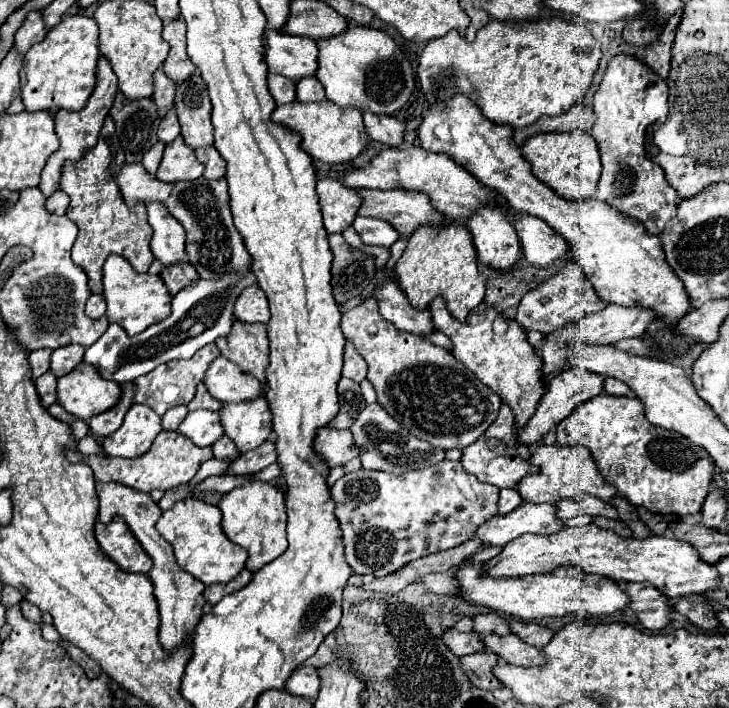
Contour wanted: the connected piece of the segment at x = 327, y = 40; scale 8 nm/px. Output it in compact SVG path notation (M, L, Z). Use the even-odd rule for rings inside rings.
M349 25L343 33L335 37L323 37L319 43L319 67L315 77L325 89L325 97L337 105L351 105L363 113L367 135L383 145L397 147L403 141L405 123L391 117L391 113L399 111L413 93L413 69L407 57L401 59L401 49L391 39L389 33ZM371 111L371 113L369 113ZM379 113L379 115L375 115Z

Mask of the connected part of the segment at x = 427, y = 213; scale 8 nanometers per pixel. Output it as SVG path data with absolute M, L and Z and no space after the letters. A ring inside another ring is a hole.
M357 189L363 199L357 215L375 217L391 223L399 235L411 235L415 227L425 223L445 223L443 215L431 211L429 197L425 193L407 193L407 191L373 191Z

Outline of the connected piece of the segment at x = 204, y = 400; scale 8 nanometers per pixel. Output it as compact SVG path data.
M199 383L195 397L193 397L193 401L191 401L187 407L189 407L189 411L195 411L195 409L211 409L211 411L217 411L219 405L221 405L221 403L207 393L205 385Z

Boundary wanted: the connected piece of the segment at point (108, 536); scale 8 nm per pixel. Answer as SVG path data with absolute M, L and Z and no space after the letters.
M113 519L109 525L95 523L95 535L99 547L127 573L149 573L153 567L151 557L143 551L137 539L131 535L123 519Z

